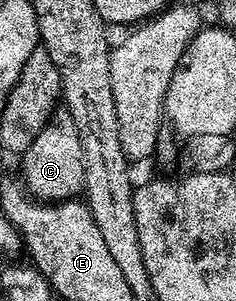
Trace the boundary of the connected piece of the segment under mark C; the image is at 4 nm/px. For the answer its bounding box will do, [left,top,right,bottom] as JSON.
[22,109,84,203]

